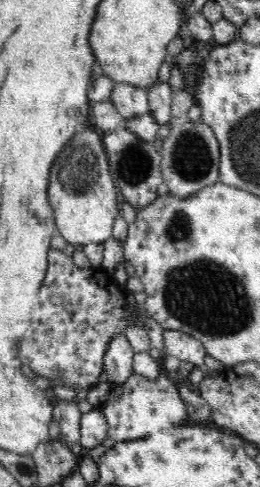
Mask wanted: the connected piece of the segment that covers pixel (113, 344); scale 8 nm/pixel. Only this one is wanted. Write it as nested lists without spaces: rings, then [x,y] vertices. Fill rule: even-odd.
[[[115,333],[109,339],[107,351],[103,355],[103,369],[111,385],[125,383],[133,375],[133,349],[124,334]]]

